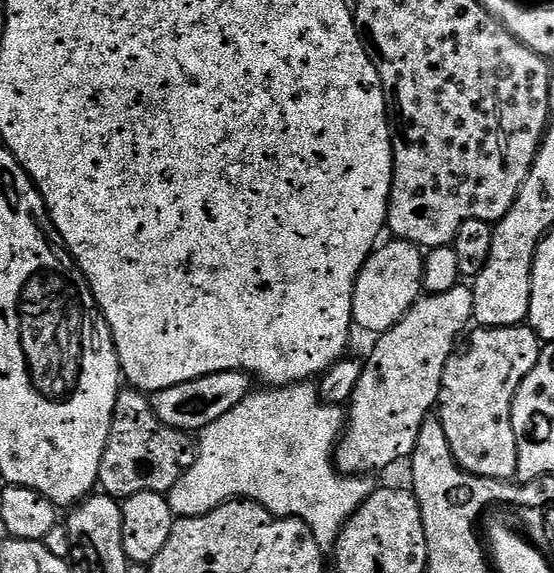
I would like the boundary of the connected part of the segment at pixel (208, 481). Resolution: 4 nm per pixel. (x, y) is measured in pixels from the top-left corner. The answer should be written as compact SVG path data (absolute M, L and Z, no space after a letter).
M312 383L264 387L259 391L249 392L238 407L226 411L222 419L214 419L210 427L199 430L196 458L190 471L166 495L172 516L201 517L227 501L255 501L275 517L292 517L306 523L321 547L335 546L344 524L374 491L367 476L341 473L336 467L336 445L346 428L345 410L321 401L320 390Z

